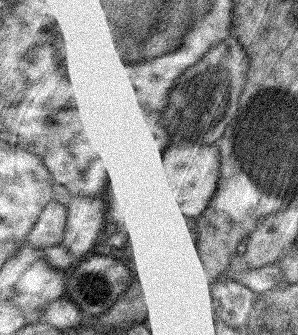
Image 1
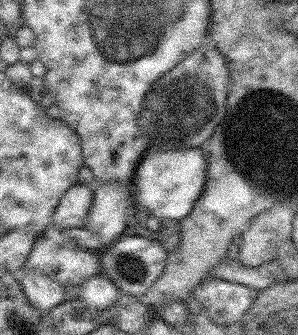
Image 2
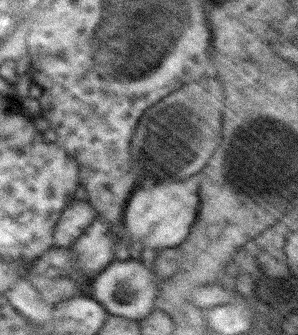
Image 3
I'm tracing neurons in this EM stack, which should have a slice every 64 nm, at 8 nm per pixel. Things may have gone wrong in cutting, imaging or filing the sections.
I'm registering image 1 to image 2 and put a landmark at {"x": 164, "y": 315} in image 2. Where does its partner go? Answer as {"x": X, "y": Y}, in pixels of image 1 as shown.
{"x": 126, "y": 334}

